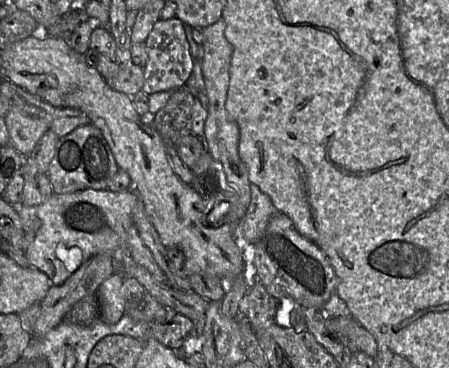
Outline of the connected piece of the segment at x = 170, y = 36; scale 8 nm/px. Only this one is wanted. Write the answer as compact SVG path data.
M174 17L159 19L153 26L146 41L148 60L144 67L144 84L142 92L151 95L157 92L173 92L185 86L194 67L194 58L186 38L183 22Z

